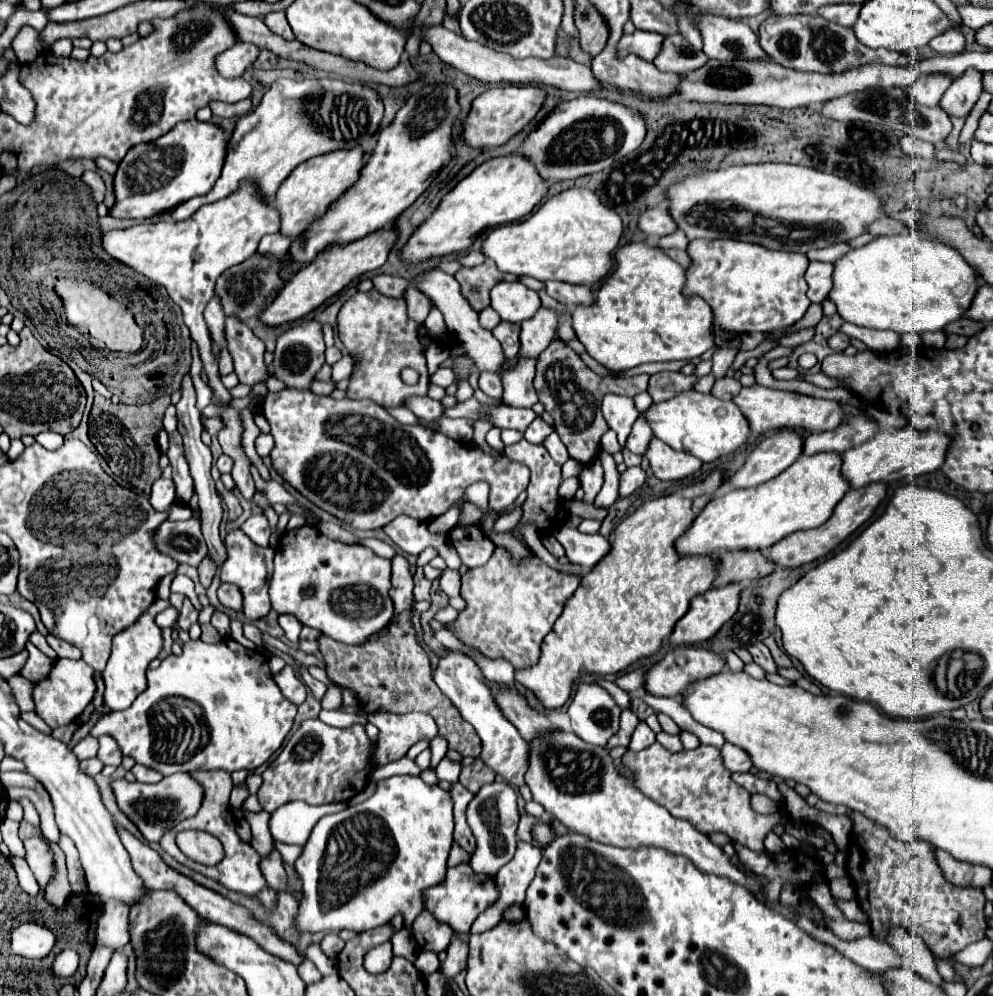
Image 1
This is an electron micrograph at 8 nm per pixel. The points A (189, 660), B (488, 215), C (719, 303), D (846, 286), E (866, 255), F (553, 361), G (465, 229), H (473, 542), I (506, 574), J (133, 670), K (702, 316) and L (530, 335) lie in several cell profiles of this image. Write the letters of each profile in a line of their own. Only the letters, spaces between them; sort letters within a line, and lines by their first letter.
A
B G
C
D E
F
H
I
J
K
L

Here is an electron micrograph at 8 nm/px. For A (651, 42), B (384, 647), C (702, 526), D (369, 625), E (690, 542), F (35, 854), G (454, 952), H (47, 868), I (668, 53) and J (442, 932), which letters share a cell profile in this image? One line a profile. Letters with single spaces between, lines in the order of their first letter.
A
B
C E
D
F H
G
I
J

